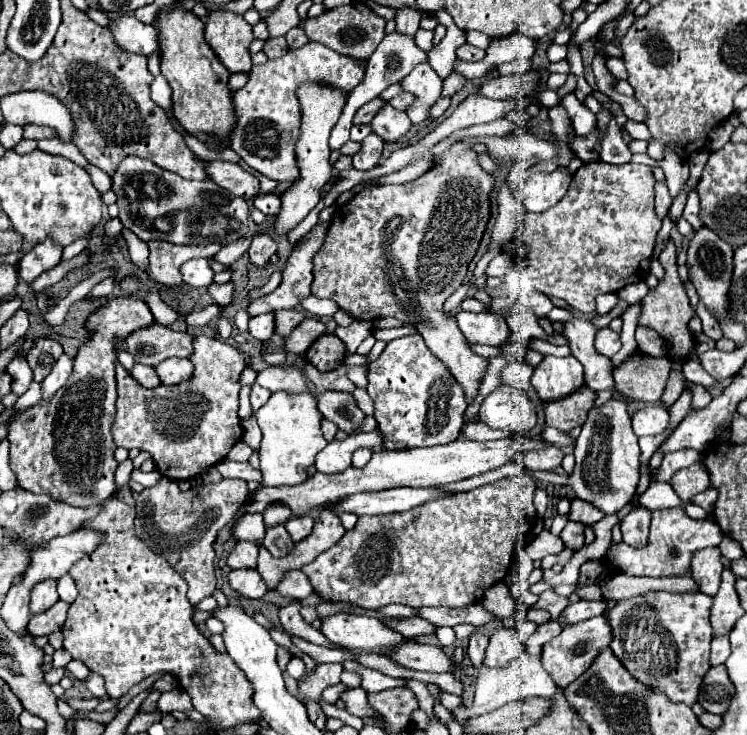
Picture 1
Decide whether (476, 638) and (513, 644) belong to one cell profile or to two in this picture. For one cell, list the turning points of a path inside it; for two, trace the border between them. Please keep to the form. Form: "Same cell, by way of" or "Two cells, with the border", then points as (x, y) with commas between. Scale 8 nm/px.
Two cells, with the border (484, 666), (484, 654), (487, 645), (489, 644), (490, 637)

